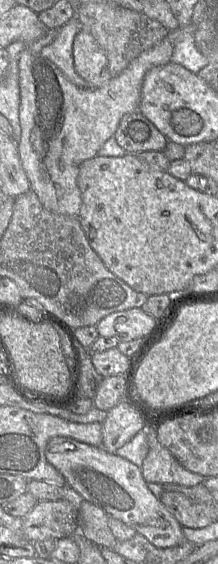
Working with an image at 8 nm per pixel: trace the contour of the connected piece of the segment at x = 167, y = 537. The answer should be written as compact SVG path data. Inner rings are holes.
M68 437L49 440L45 456L65 478L66 483L84 500L102 508L109 516L132 527L157 548L169 548L186 540L183 526L150 491L141 469L129 460Z

